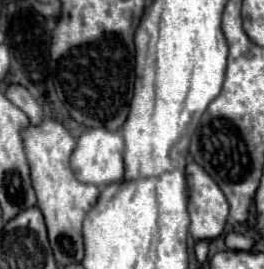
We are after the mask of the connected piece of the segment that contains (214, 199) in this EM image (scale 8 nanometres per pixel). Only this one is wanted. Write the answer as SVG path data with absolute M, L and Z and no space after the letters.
M189 163L187 171L189 187L189 233L195 239L215 239L223 233L229 215L229 203L219 185L197 163Z

